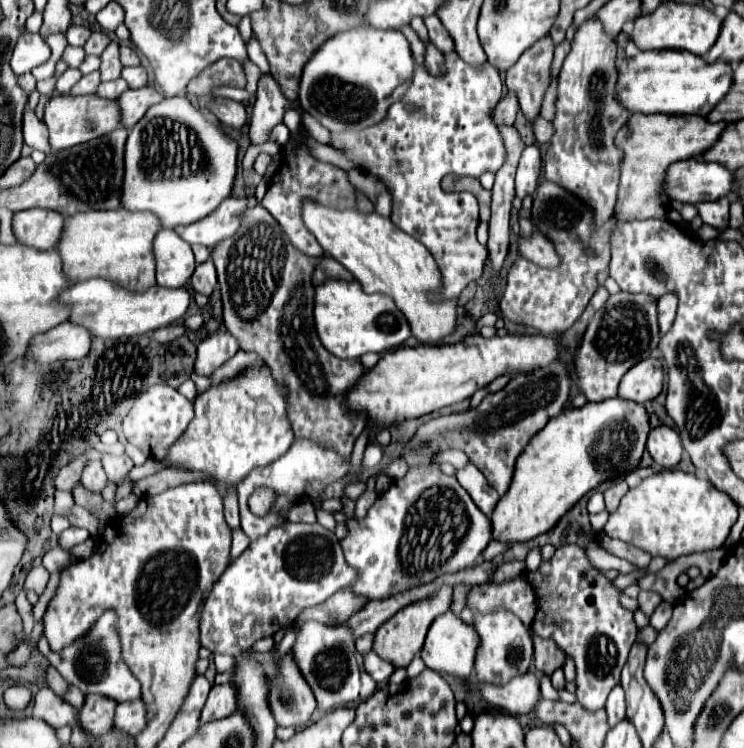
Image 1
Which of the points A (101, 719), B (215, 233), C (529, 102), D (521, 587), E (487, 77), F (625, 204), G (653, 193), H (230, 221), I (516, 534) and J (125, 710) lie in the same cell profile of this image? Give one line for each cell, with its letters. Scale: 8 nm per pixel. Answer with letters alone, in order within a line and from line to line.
A
B H
C
D
E
F G
I
J

